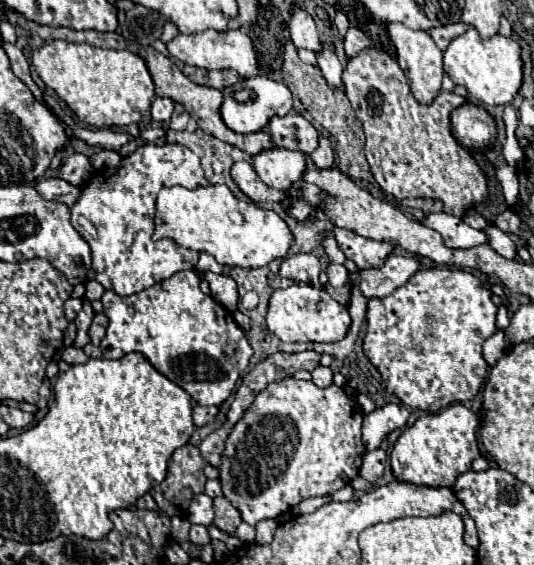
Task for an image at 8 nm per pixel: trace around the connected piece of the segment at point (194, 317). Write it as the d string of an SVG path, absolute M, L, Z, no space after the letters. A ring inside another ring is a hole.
M180 271L170 279L156 283L150 289L144 289L130 297L118 297L112 291L106 291L100 299L104 305L104 313L108 315L108 331L102 339L102 355L106 359L120 359L130 351L140 351L148 357L148 361L170 381L180 385L198 405L216 405L220 407L236 387L240 373L248 367L252 359L252 347L244 335L244 331L234 321L232 313L224 309L210 295L204 295L198 287L200 279L194 271Z

